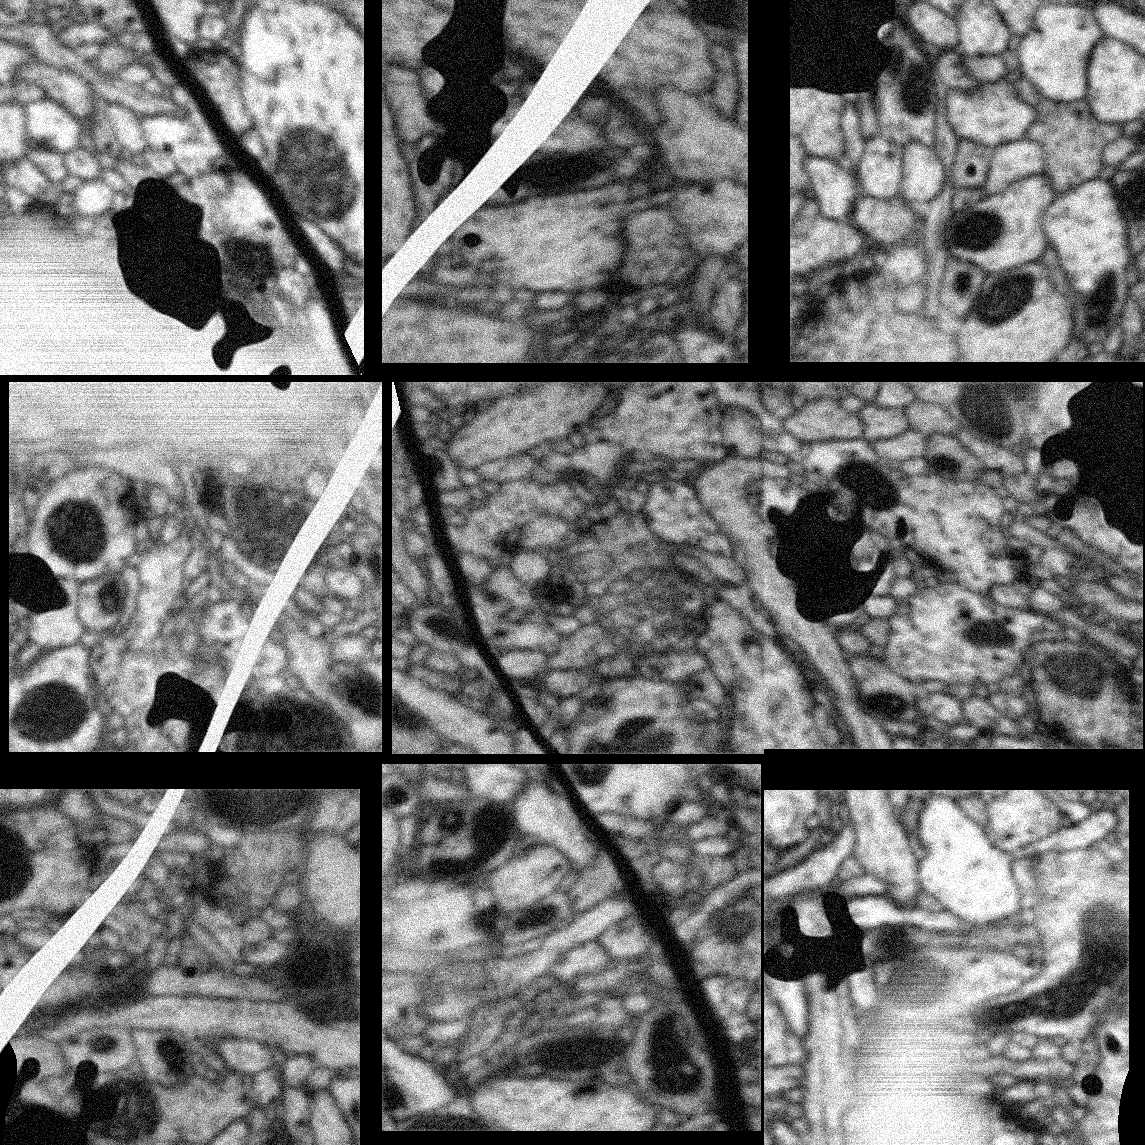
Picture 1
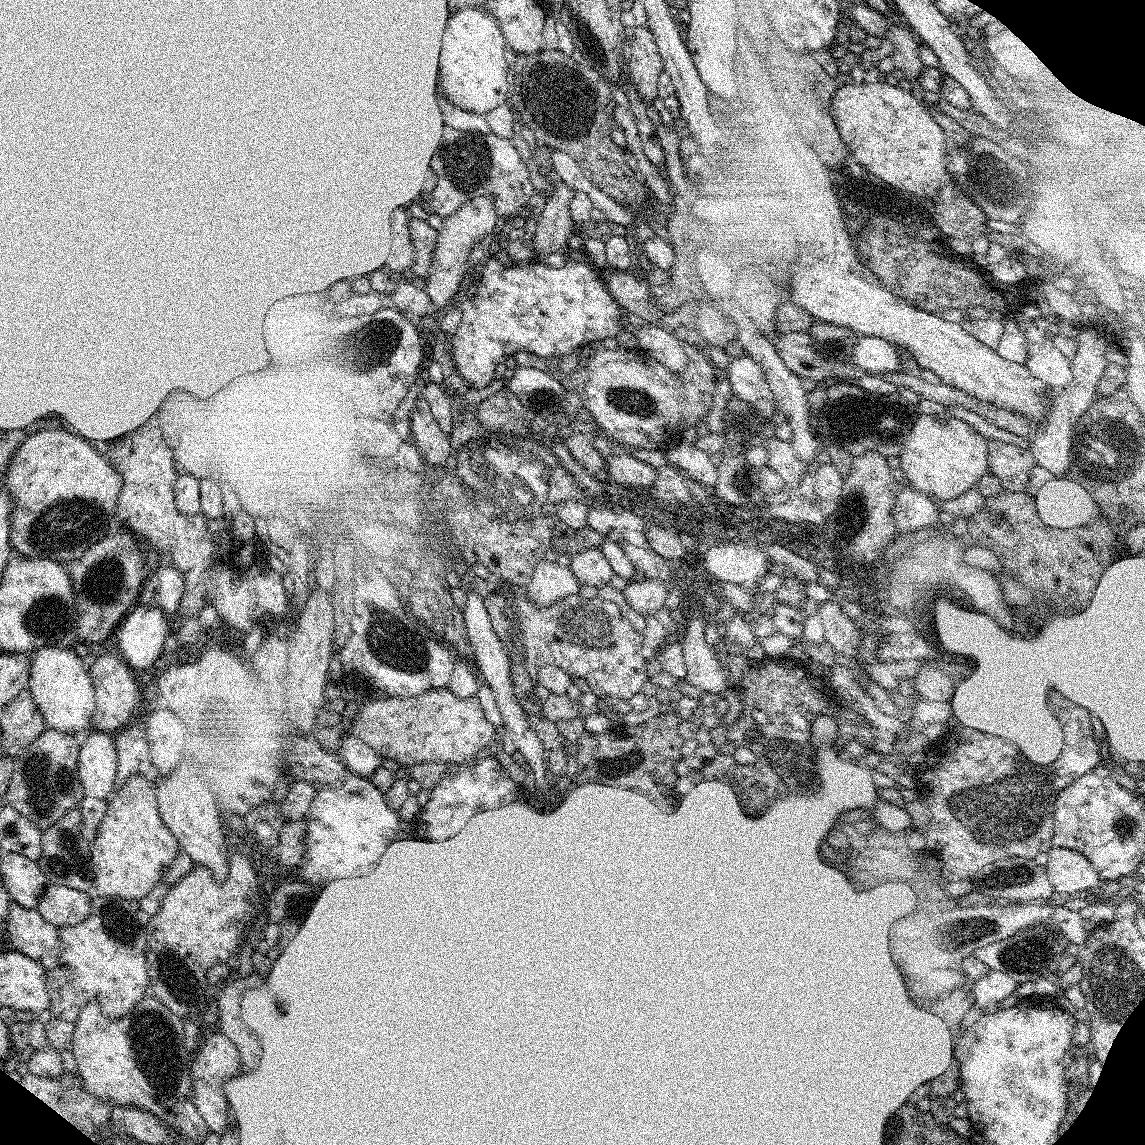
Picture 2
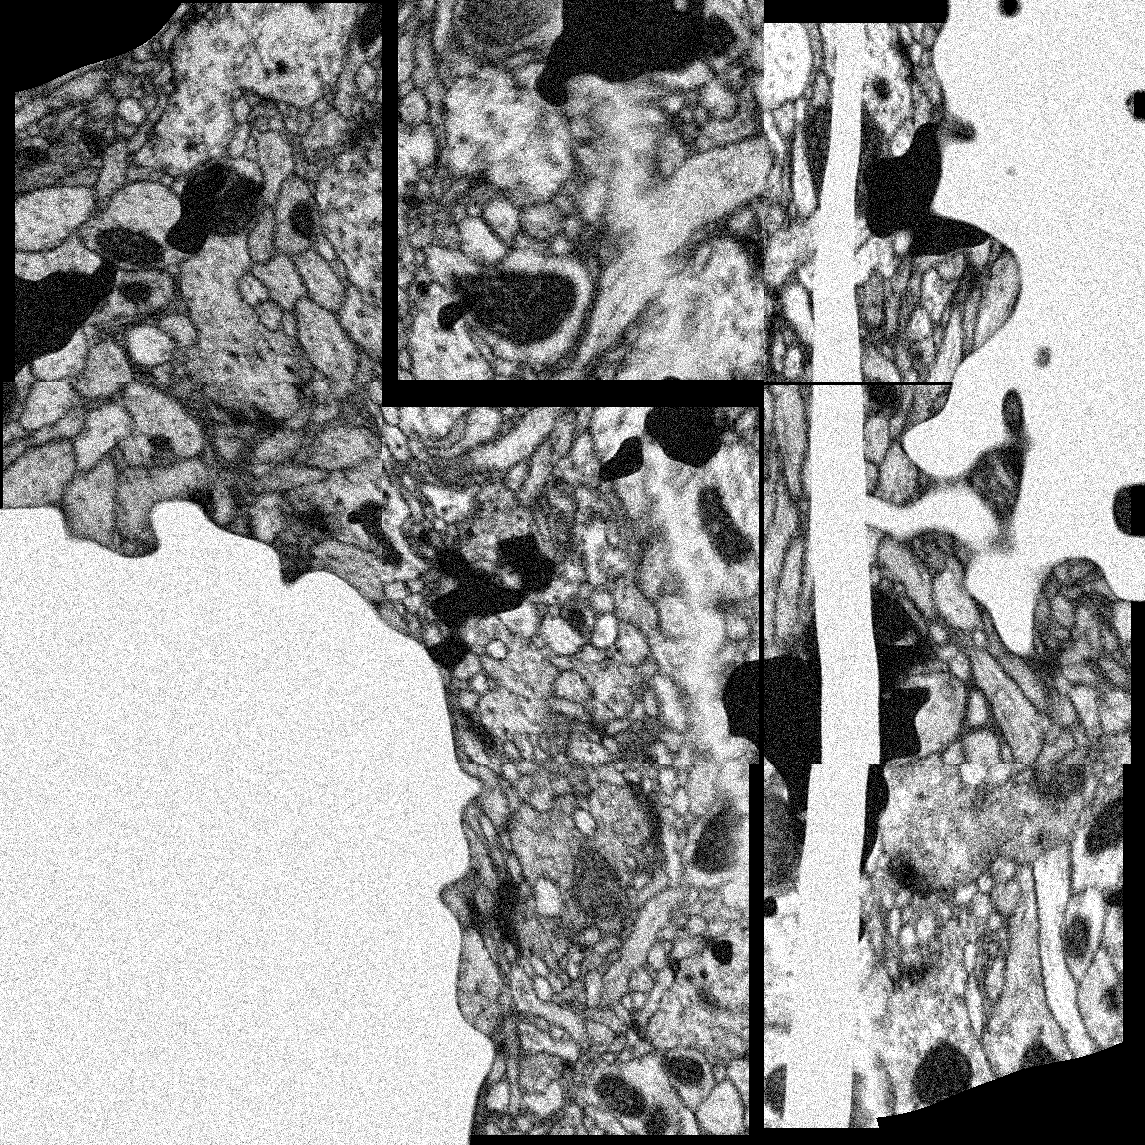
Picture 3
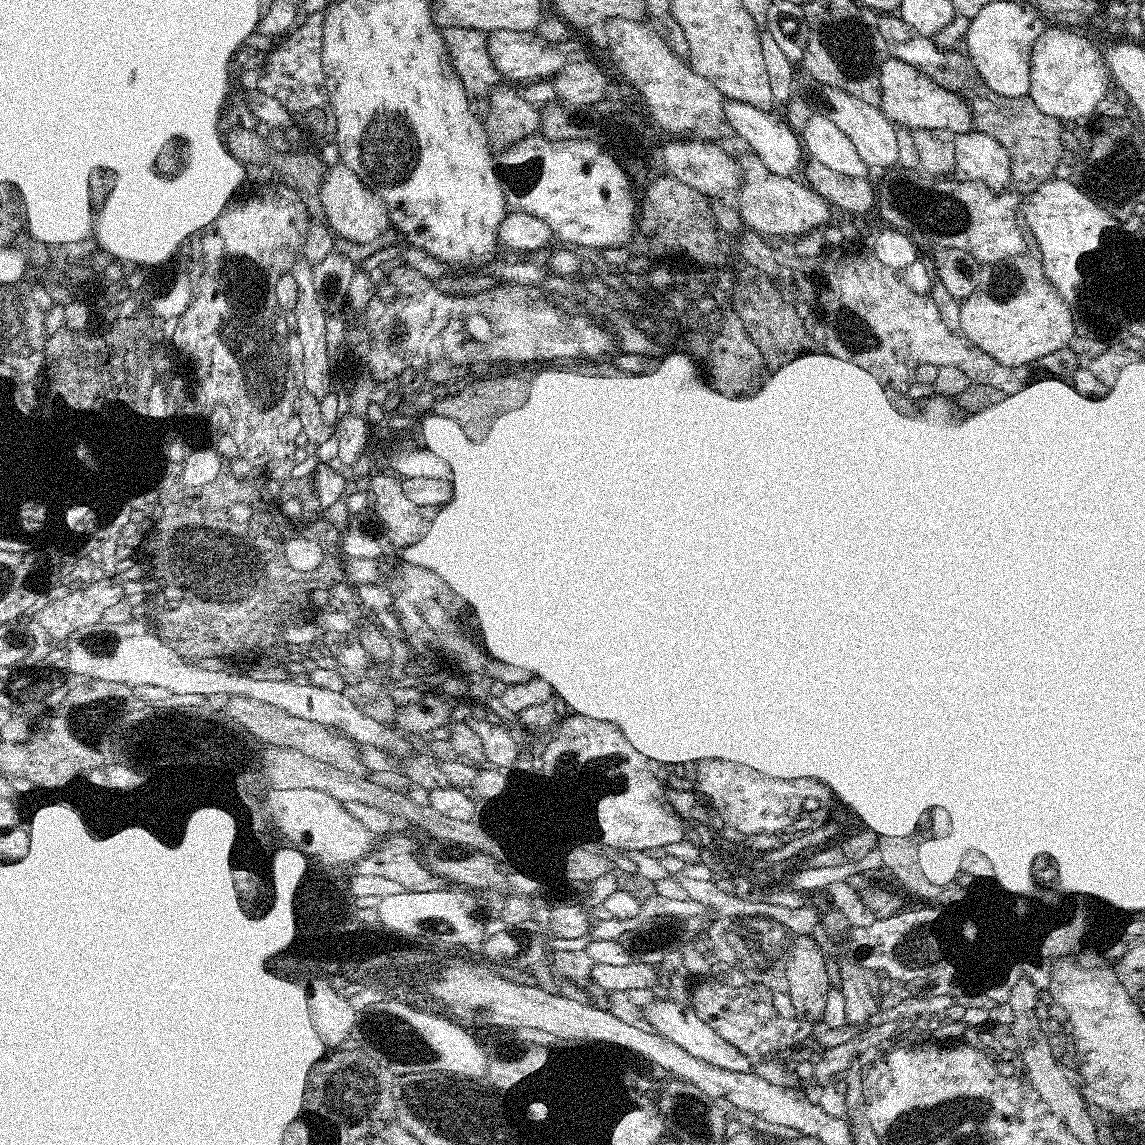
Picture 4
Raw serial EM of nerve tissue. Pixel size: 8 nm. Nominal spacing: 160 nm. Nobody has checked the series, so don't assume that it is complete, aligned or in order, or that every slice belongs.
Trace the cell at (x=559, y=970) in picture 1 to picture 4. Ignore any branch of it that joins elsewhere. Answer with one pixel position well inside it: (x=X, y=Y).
(x=576, y=966)

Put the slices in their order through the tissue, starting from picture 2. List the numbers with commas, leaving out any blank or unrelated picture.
2, 3, 1, 4

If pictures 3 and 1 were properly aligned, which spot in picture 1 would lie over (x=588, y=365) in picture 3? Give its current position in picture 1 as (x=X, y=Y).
(x=770, y=609)

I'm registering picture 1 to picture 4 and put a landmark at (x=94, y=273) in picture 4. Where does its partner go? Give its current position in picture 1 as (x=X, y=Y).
(x=55, y=217)

